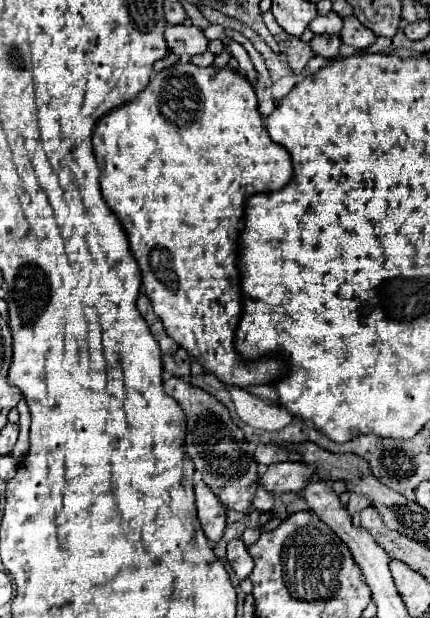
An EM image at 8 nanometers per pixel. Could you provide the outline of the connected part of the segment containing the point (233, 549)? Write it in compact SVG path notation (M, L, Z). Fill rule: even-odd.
M231 539L227 543L227 559L229 559L229 565L233 567L237 579L245 579L253 571L253 559L251 559L243 539Z

